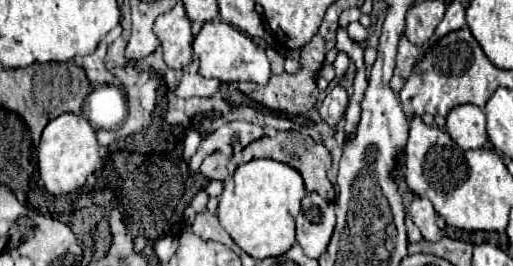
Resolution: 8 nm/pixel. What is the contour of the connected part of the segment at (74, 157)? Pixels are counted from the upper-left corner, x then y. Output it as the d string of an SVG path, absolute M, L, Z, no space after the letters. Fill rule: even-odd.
M64 113L52 119L46 125L38 147L38 171L48 193L66 195L80 189L86 183L88 175L99 170L103 165L98 149L100 145L96 141L96 129L82 115Z

